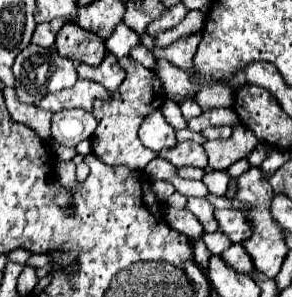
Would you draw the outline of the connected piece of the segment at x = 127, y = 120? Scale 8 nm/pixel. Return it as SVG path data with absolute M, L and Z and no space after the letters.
M124 57L119 64L126 70L127 75L121 87L113 93L113 101L93 103L93 117L97 119L99 125L91 135L91 147L93 153L107 165L127 165L135 171L143 171L145 165L157 157L157 153L143 147L143 143L137 139L137 129L149 113L153 113L163 105L165 95L159 77L151 69L143 67L141 63L133 61L130 57Z

